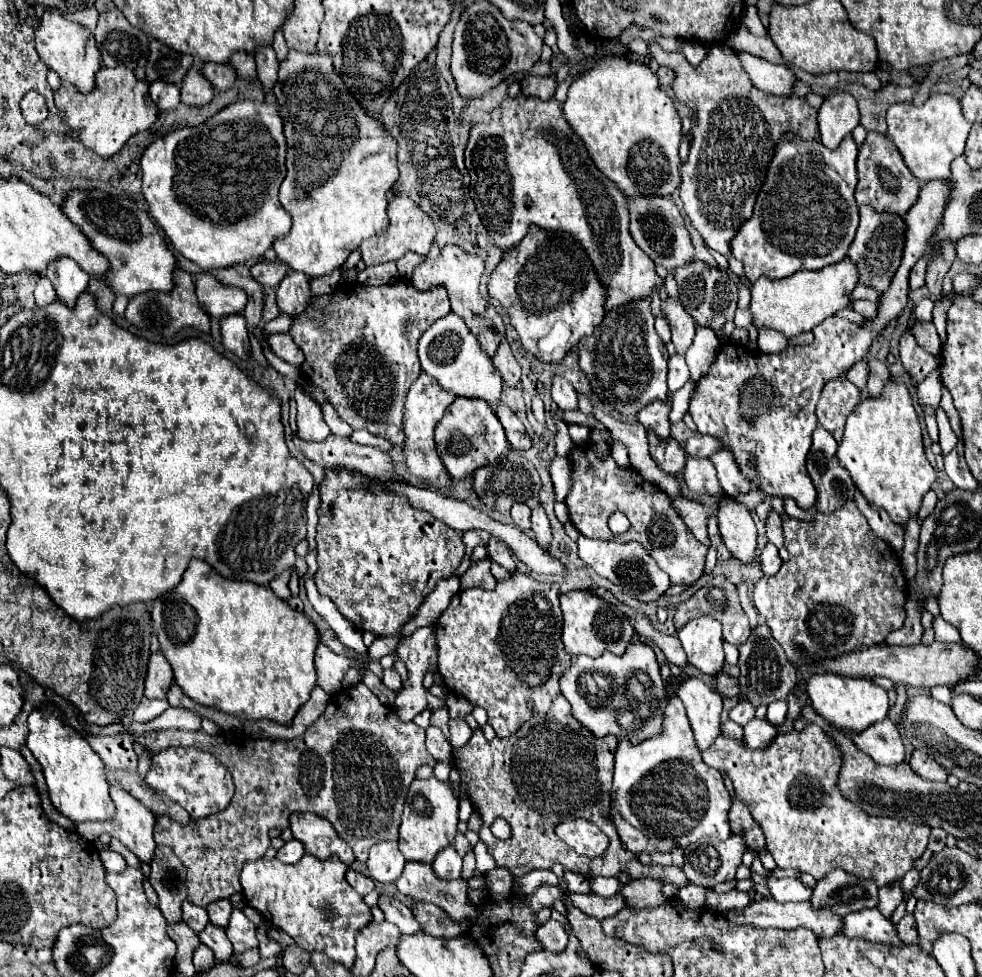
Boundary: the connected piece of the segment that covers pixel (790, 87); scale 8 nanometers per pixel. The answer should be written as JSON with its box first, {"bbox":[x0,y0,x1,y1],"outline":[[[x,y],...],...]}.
{"bbox":[738,54,798,96],"outline":[[[738,54],[742,66],[746,68],[752,84],[760,88],[766,94],[776,94],[776,96],[788,96],[794,94],[794,84],[798,76],[794,70],[782,64],[772,64],[762,58],[756,58],[752,54]]]}

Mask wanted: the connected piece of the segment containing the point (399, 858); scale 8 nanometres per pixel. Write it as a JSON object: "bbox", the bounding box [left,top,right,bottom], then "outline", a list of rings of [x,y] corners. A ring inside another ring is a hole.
{"bbox":[366,842,406,884],"outline":[[[380,842],[370,848],[366,864],[372,880],[382,884],[392,884],[400,878],[406,860],[398,850],[398,842]]]}

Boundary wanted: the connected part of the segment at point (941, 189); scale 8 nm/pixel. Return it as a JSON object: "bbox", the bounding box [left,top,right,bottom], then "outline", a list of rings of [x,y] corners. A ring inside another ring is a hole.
{"bbox":[690,180,952,510],"outline":[[[930,180],[922,186],[916,204],[906,212],[904,254],[888,292],[880,296],[878,312],[864,324],[830,316],[814,328],[814,342],[808,346],[788,346],[780,354],[748,352],[740,344],[720,348],[708,374],[696,382],[690,396],[690,416],[698,434],[716,438],[724,450],[732,452],[740,472],[768,496],[792,498],[802,510],[816,504],[816,488],[806,472],[806,456],[812,446],[812,432],[818,426],[816,404],[826,382],[844,378],[848,368],[866,358],[870,346],[882,336],[886,326],[900,318],[908,304],[908,276],[920,260],[932,236],[942,226],[944,210],[952,194],[952,180]]]}

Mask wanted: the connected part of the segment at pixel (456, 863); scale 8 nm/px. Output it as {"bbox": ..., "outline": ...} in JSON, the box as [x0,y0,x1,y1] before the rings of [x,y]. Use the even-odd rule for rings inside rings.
{"bbox":[432,846,462,880],"outline":[[[448,846],[444,848],[444,852],[440,852],[440,856],[436,856],[432,868],[440,880],[456,880],[462,872],[462,858],[454,850],[454,846]]]}

